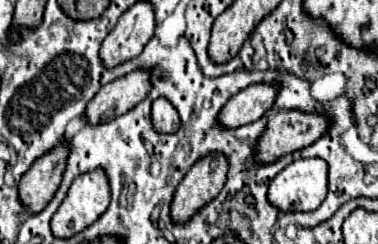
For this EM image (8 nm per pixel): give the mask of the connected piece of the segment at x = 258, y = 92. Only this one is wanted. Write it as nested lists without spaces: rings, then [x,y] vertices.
[[[250,84],[248,88],[240,90],[226,102],[220,112],[220,124],[224,128],[238,128],[262,118],[272,106],[278,94],[278,84]]]

